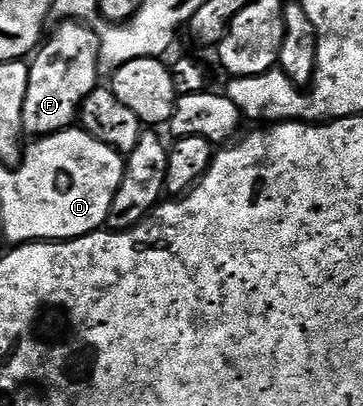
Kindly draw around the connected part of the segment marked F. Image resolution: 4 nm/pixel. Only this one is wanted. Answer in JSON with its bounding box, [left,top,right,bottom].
[21,18,100,137]

